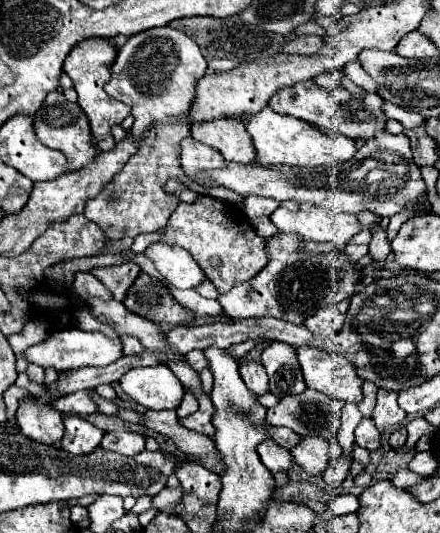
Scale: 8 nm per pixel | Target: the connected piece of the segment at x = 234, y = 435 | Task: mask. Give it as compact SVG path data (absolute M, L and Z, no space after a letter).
M215 345L205 349L205 357L209 361L209 369L213 373L215 385L211 391L211 401L215 405L215 417L213 417L213 425L217 429L215 433L215 445L221 451L221 455L225 457L225 465L227 471L221 475L223 481L223 489L219 495L219 505L217 509L231 509L235 513L235 517L251 517L251 513L259 513L259 509L263 509L263 501L271 501L271 485L275 485L273 475L267 473L267 469L263 469L263 463L257 455L257 445L263 443L265 439L269 439L269 423L265 419L265 407L259 403L257 395L251 393L247 389L247 385L243 383L241 375L239 375L239 365L235 361L235 357L231 357L227 353L227 349L219 349Z

